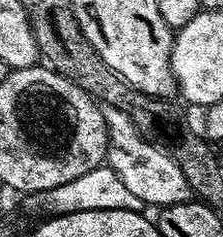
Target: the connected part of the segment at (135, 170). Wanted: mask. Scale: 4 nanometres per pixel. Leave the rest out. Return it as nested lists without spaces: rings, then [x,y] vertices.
[[[104,107],[103,113],[108,126],[107,166],[122,179],[131,193],[140,197],[145,205],[153,209],[169,207],[175,203],[186,203],[193,198],[192,190],[182,169],[178,169],[175,159],[163,147],[150,142],[136,128],[134,121],[126,117],[126,113],[113,107]]]

